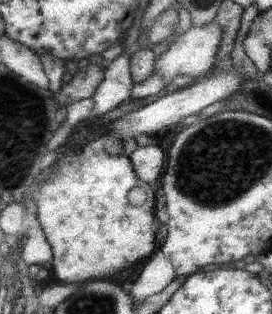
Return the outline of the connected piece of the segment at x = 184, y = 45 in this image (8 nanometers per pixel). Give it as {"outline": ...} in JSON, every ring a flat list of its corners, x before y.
{"outline":[[210,23,201,28,190,27,167,48,164,48,159,58,154,59,154,70,151,75,159,75,165,82,176,75,191,76,195,79,208,76,216,67,221,37,223,37,223,30,217,24]]}

